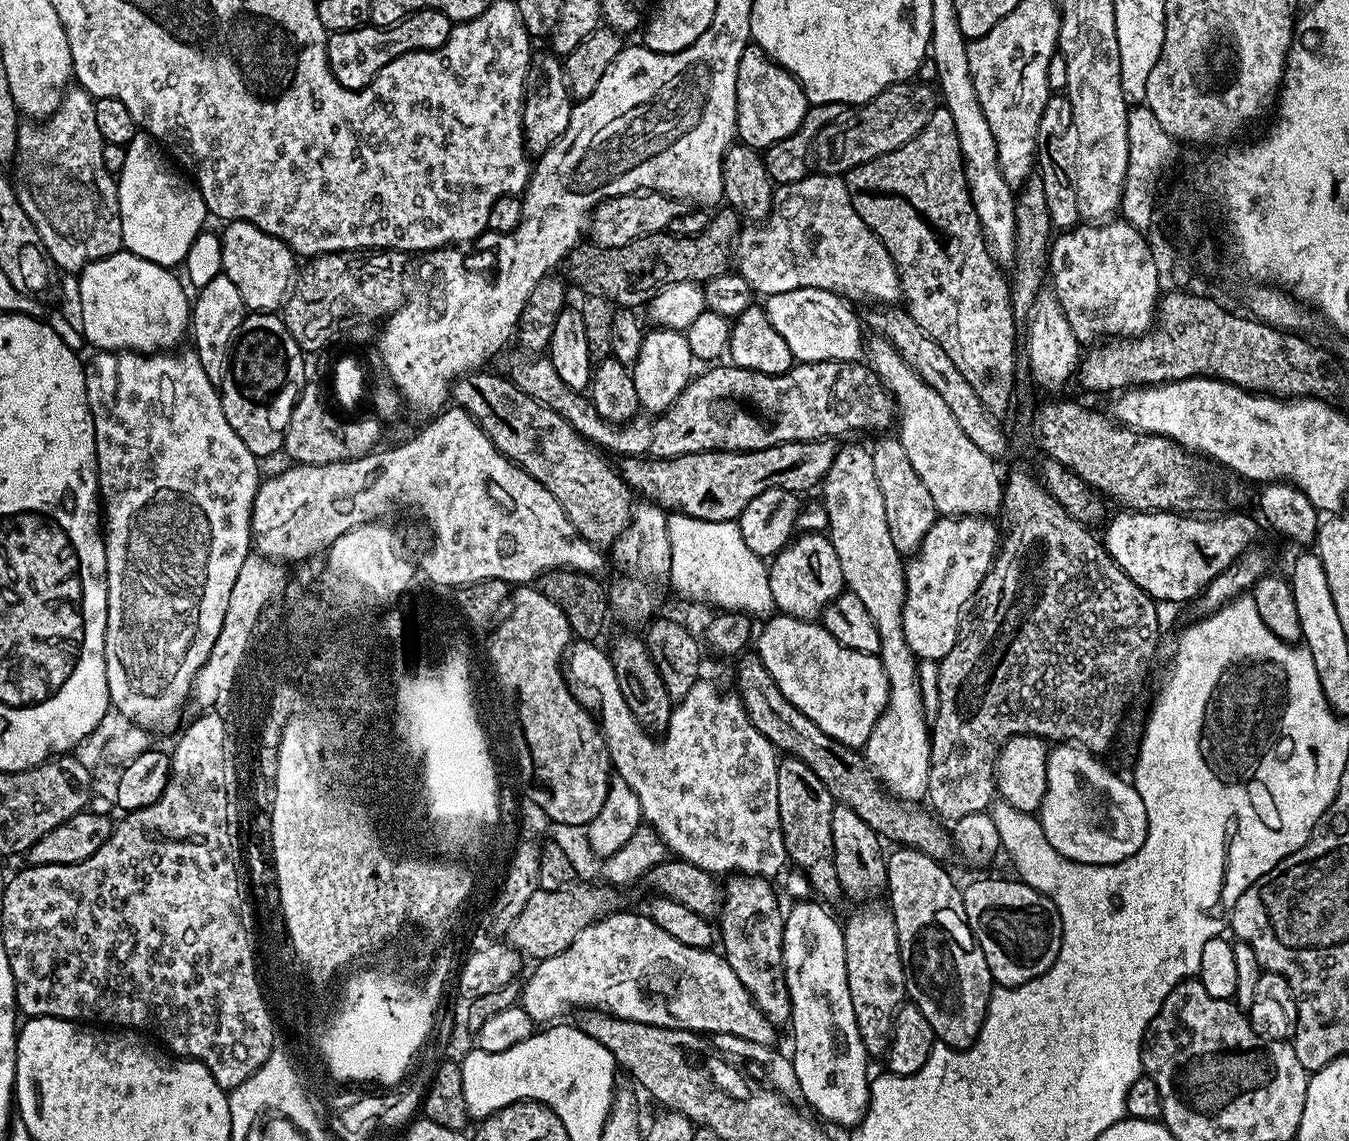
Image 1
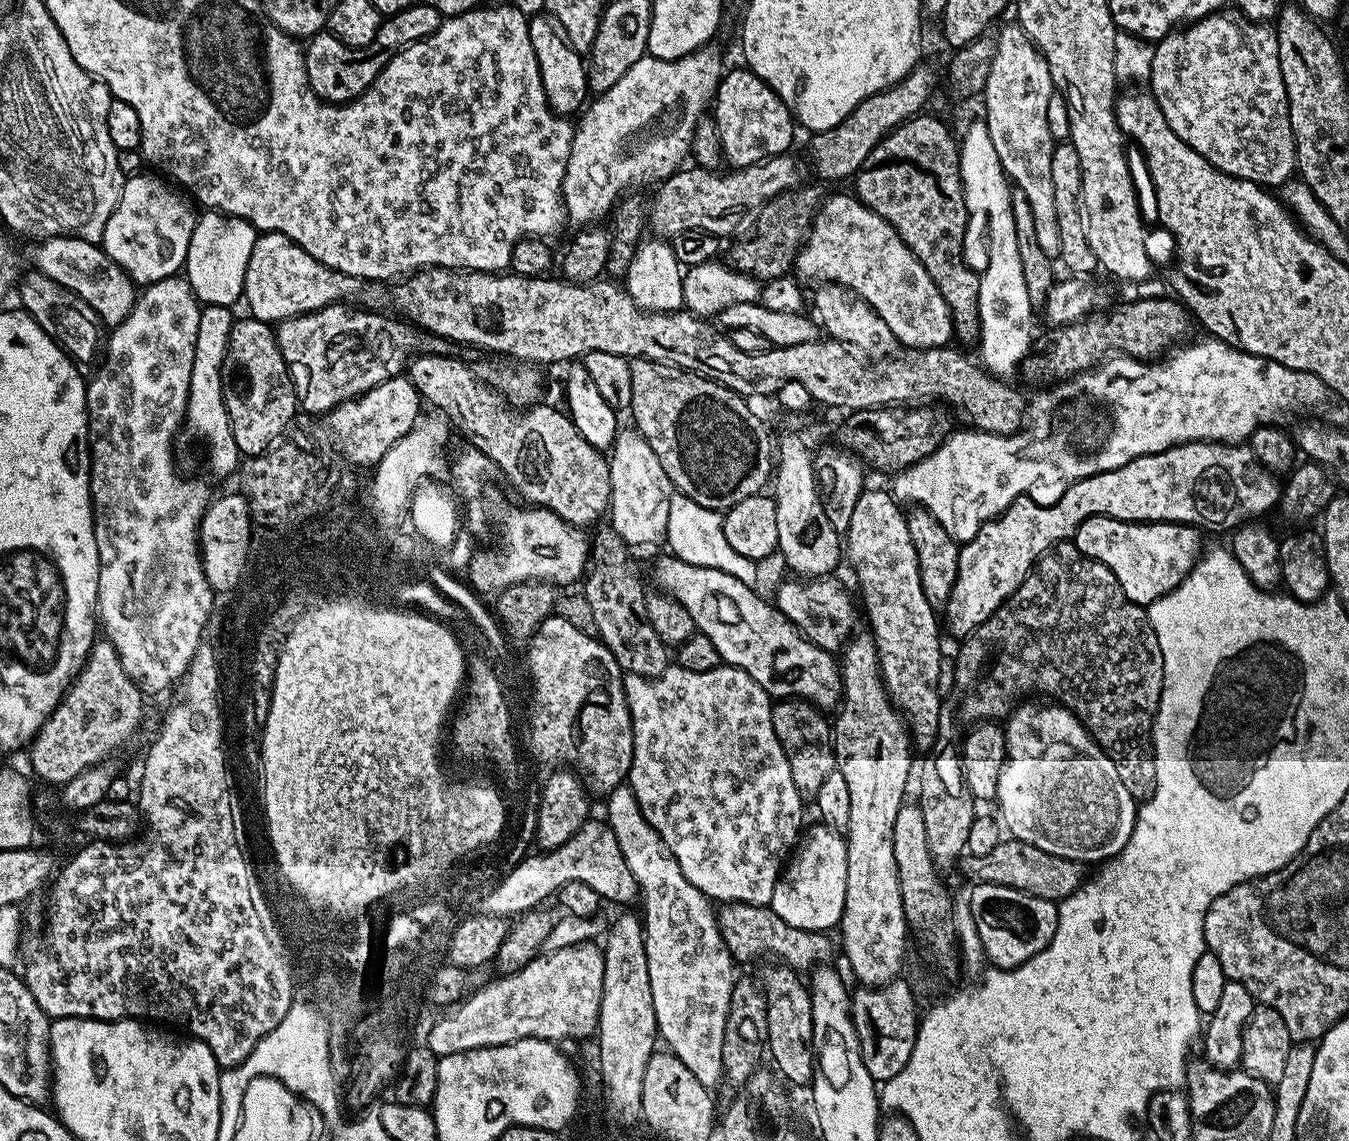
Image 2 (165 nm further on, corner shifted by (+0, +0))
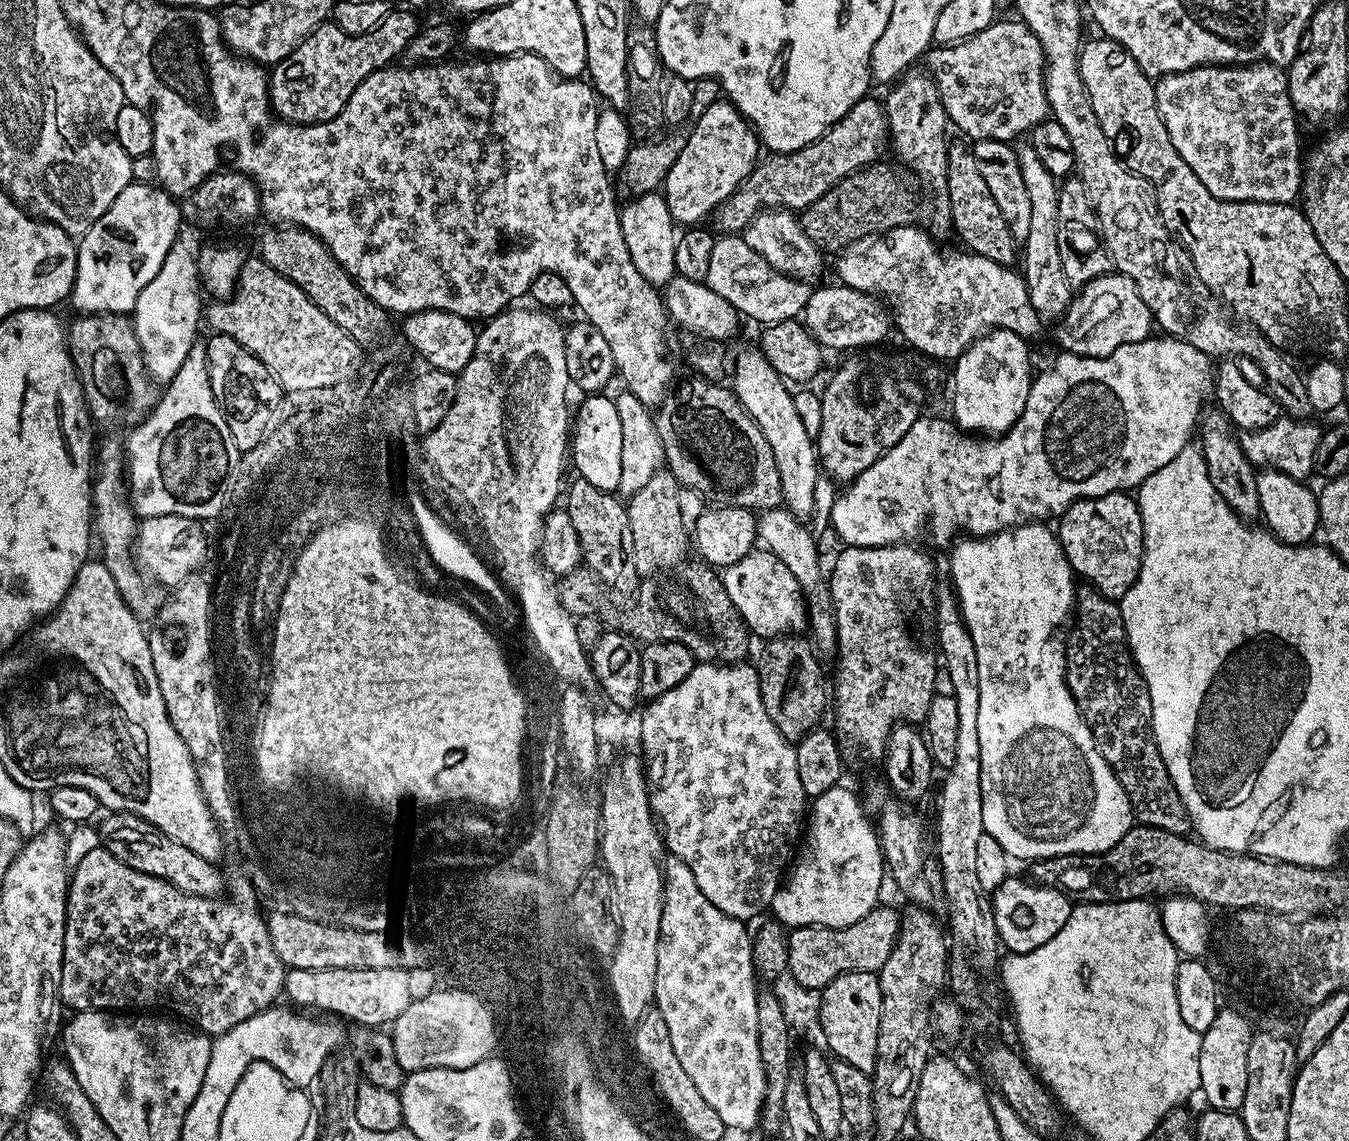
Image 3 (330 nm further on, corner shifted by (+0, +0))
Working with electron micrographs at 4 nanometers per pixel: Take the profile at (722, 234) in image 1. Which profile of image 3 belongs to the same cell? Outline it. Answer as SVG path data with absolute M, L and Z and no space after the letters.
M884 163L870 164L853 176L842 178L842 182L826 190L818 202L799 213L800 225L810 242L814 242L821 250L829 248L836 254L859 245L873 234L883 234L891 228L902 228L913 223L917 185L907 171L895 172L890 165Z

